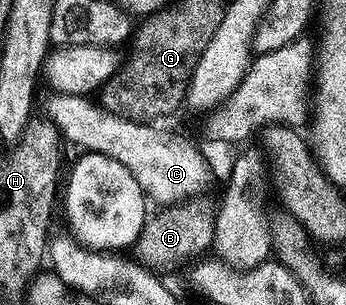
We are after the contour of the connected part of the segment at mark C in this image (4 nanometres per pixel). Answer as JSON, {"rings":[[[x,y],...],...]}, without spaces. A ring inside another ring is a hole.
{"rings":[[[82,95],[51,96],[48,103],[47,118],[59,128],[61,136],[93,155],[105,155],[118,165],[126,165],[144,190],[145,196],[156,205],[175,205],[195,200],[208,187],[212,171],[204,160],[204,155],[188,139],[180,135],[171,135],[168,131],[159,131],[159,126],[144,121],[124,119],[107,111],[99,102]]]}

